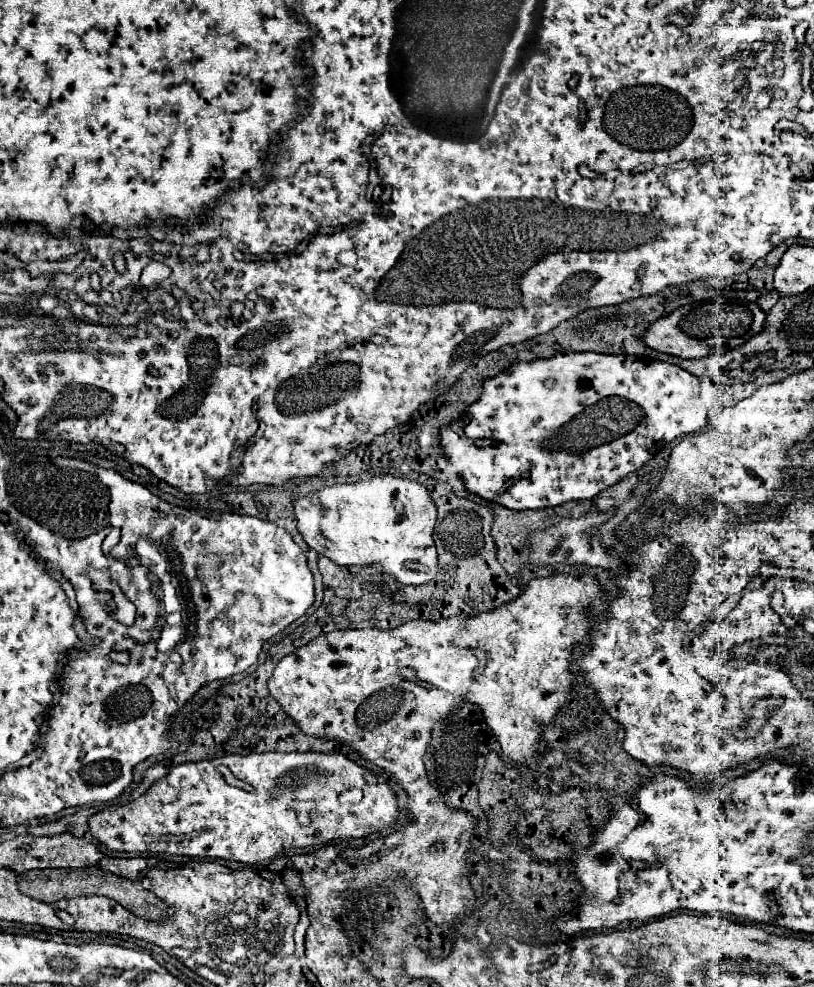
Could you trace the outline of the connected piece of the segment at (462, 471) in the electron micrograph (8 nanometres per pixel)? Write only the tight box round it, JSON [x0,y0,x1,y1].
[441,353,707,509]

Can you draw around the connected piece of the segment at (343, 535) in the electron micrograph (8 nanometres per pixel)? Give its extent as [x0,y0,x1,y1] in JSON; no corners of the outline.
[295,475,439,586]

